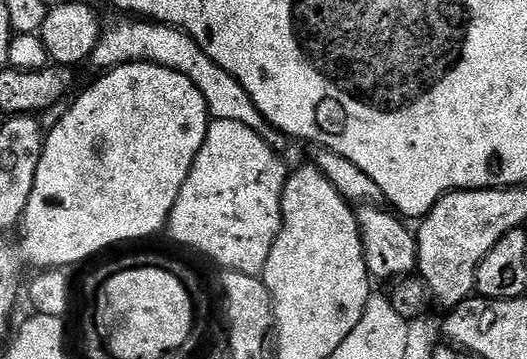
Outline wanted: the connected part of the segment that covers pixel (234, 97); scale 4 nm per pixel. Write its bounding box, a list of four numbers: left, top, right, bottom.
[89,19,269,134]

